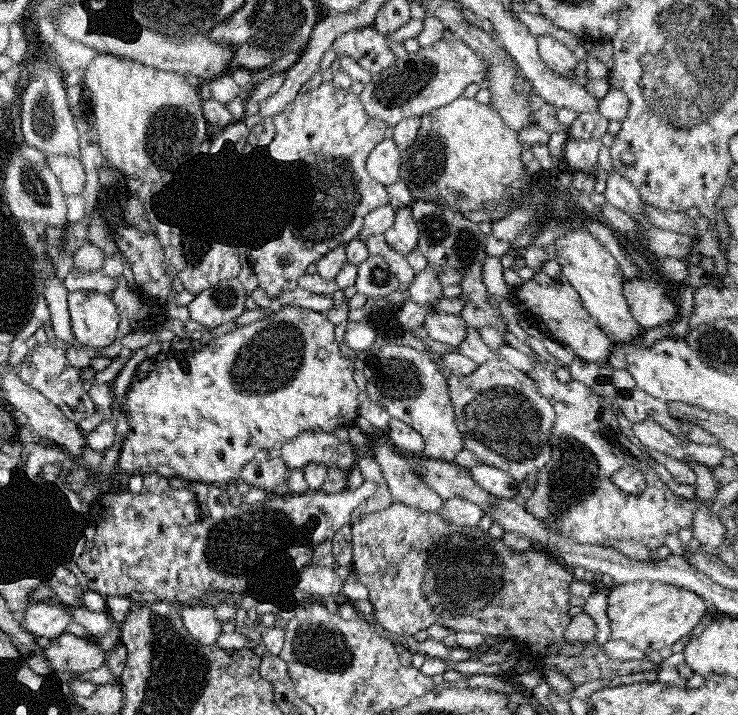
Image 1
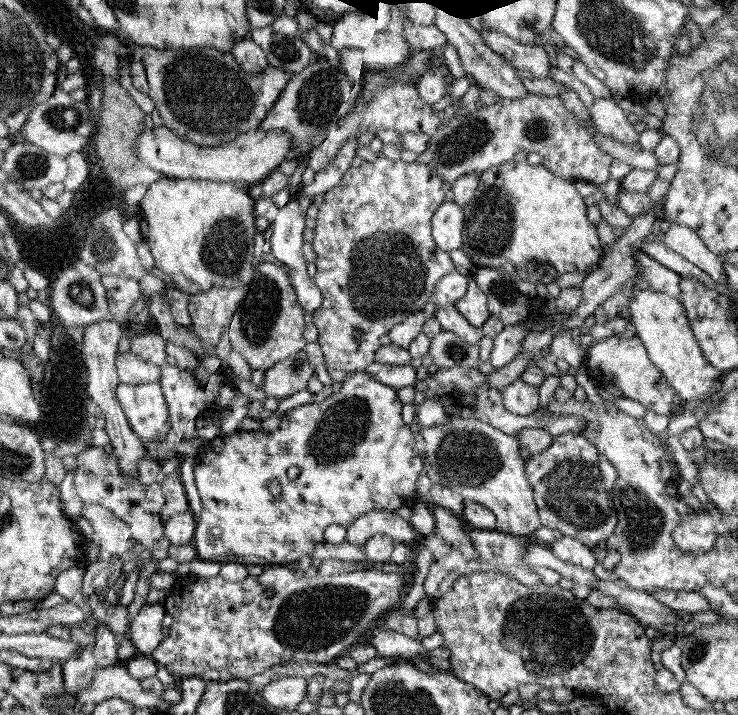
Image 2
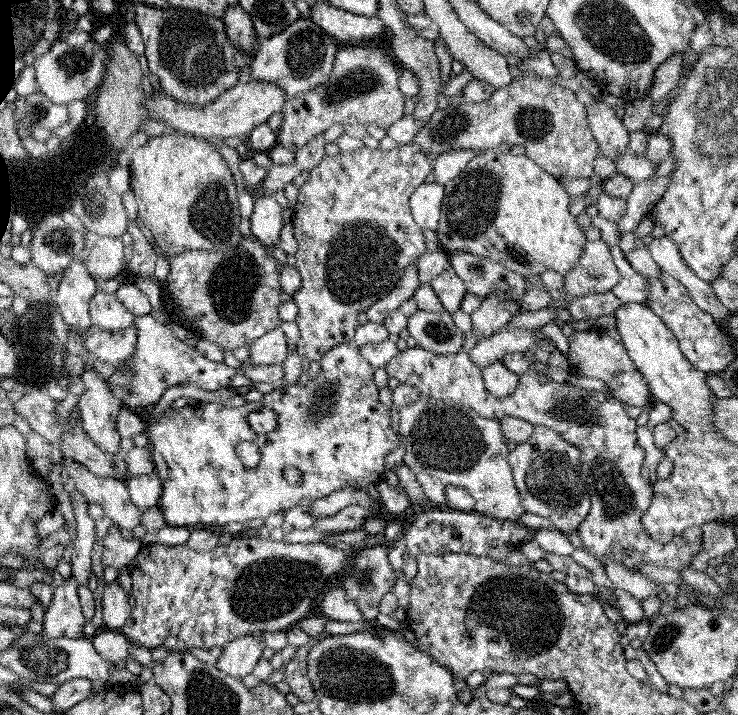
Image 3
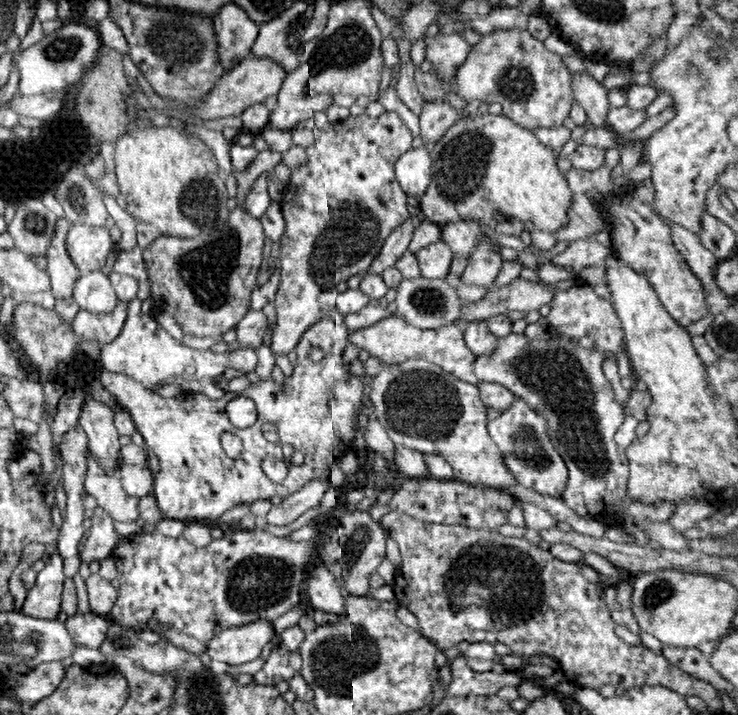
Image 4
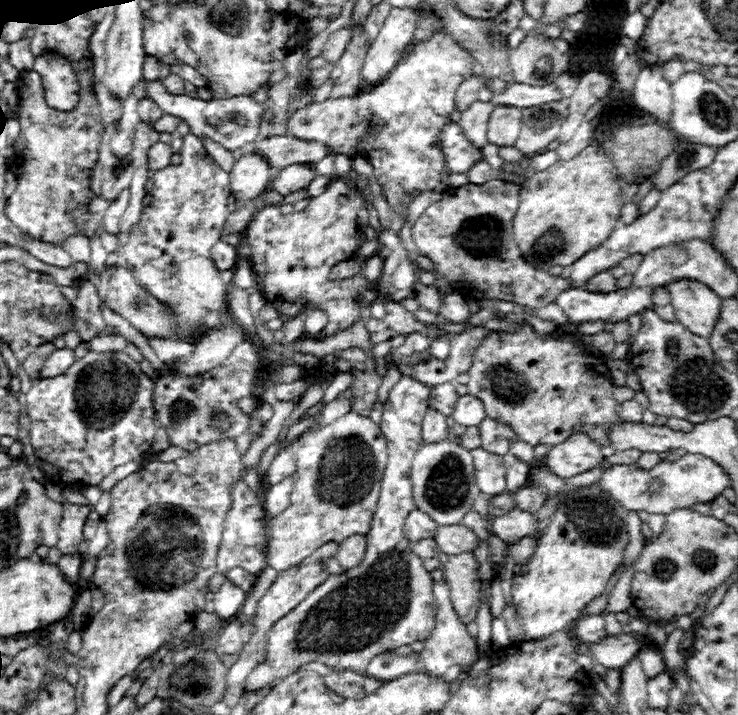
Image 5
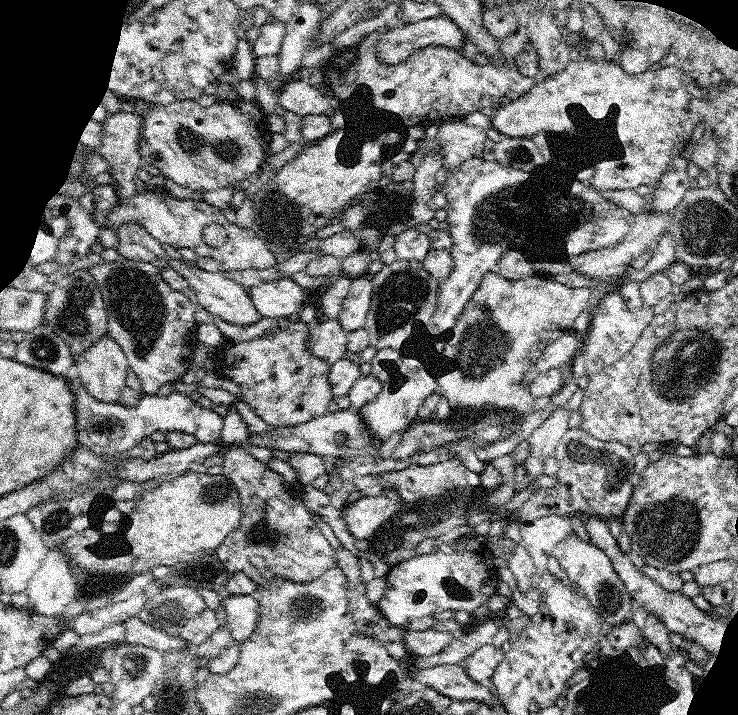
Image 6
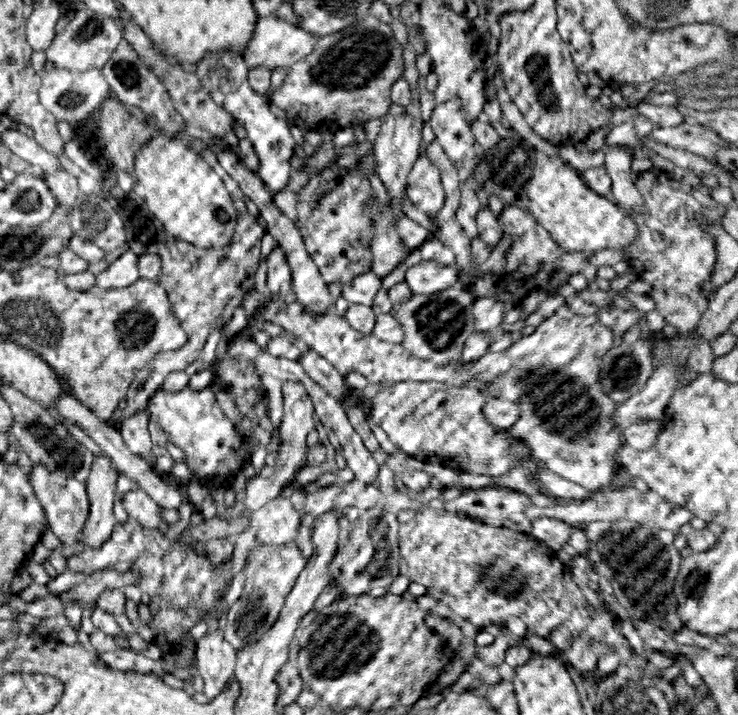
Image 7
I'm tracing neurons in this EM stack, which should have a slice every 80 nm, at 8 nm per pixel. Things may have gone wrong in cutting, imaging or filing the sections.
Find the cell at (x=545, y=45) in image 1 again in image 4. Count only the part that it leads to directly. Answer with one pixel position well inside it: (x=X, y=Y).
(x=588, y=93)

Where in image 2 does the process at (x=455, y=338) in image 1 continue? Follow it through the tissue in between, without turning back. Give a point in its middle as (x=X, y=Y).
(x=522, y=398)

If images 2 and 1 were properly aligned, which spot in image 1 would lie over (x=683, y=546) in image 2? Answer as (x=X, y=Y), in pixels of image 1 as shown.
(x=617, y=489)

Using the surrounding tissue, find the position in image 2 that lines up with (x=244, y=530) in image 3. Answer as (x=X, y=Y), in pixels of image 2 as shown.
(x=281, y=563)

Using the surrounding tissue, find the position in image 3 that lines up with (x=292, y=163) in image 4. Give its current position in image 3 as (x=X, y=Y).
(x=304, y=182)

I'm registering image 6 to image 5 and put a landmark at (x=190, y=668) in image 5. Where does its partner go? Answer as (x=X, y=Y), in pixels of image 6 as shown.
(x=713, y=242)

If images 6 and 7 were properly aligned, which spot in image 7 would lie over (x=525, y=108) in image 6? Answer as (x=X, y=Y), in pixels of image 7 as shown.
(x=681, y=357)

